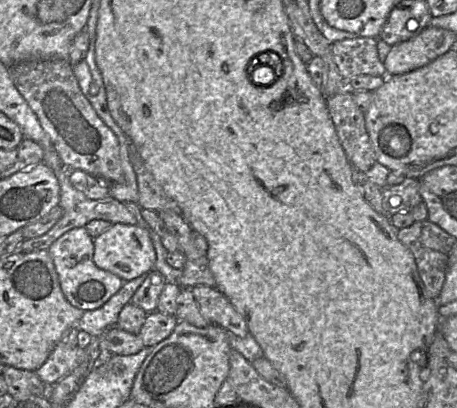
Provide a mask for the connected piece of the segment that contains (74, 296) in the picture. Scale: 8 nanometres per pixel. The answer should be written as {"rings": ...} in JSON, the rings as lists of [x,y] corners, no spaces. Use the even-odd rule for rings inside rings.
{"rings":[[[76,227],[64,233],[48,248],[65,298],[74,307],[83,311],[101,307],[119,291],[124,283],[117,275],[95,265],[93,240],[85,227]]]}

